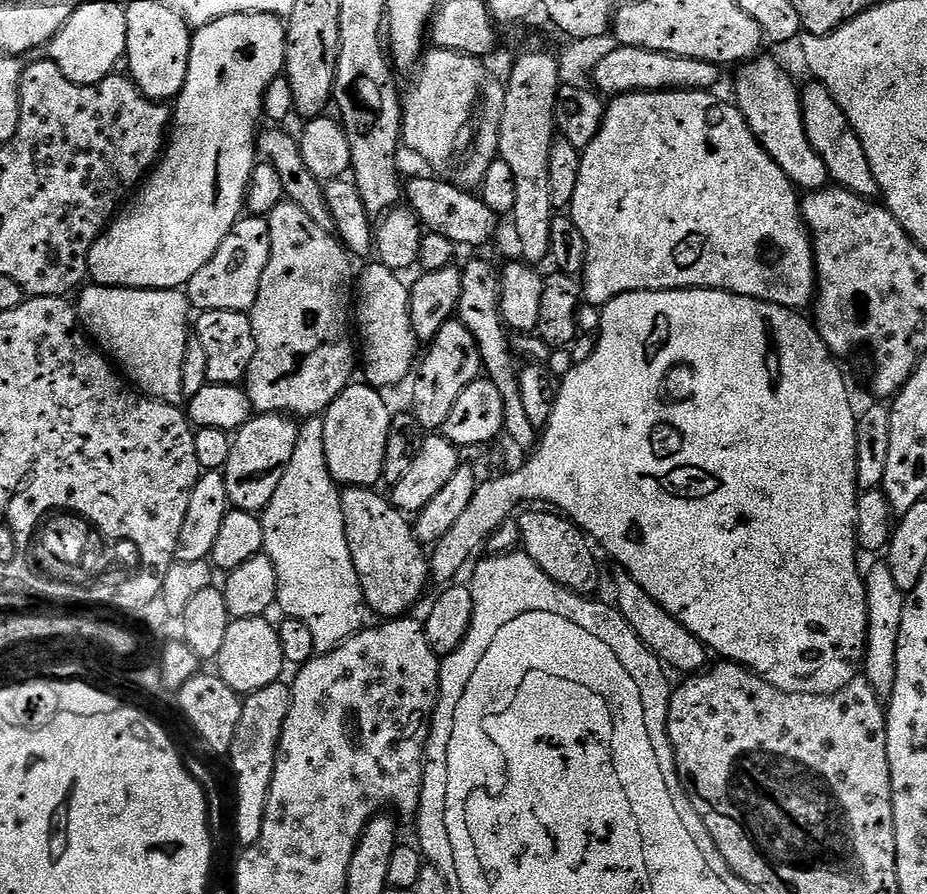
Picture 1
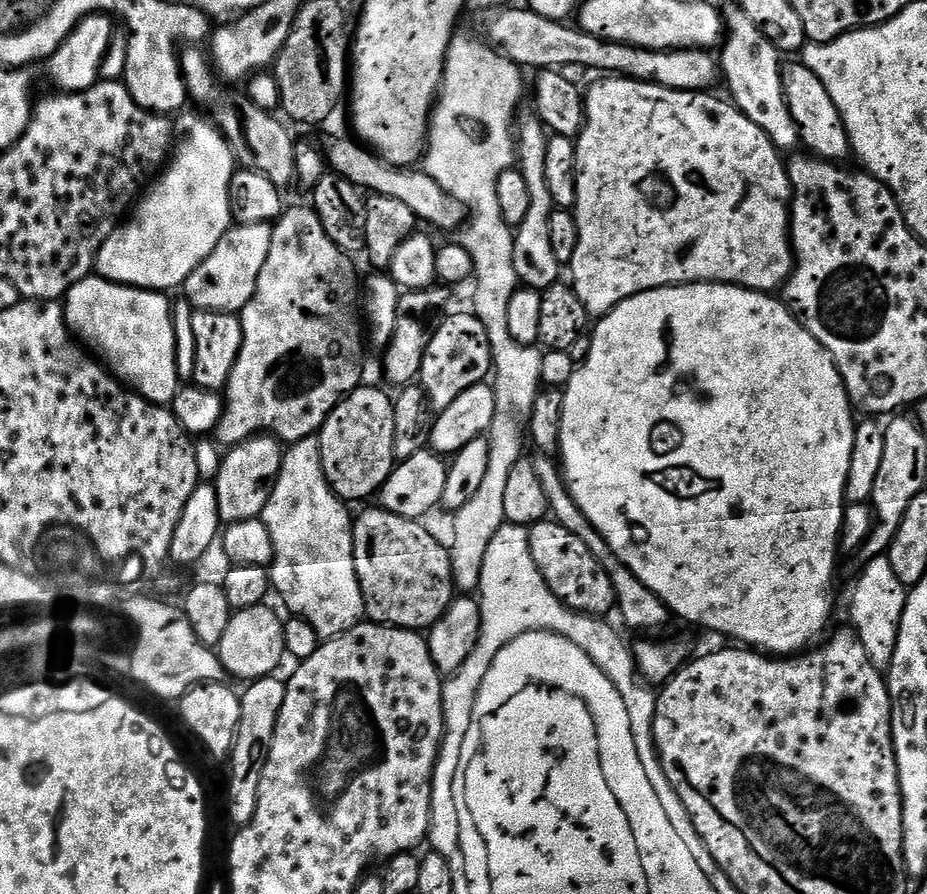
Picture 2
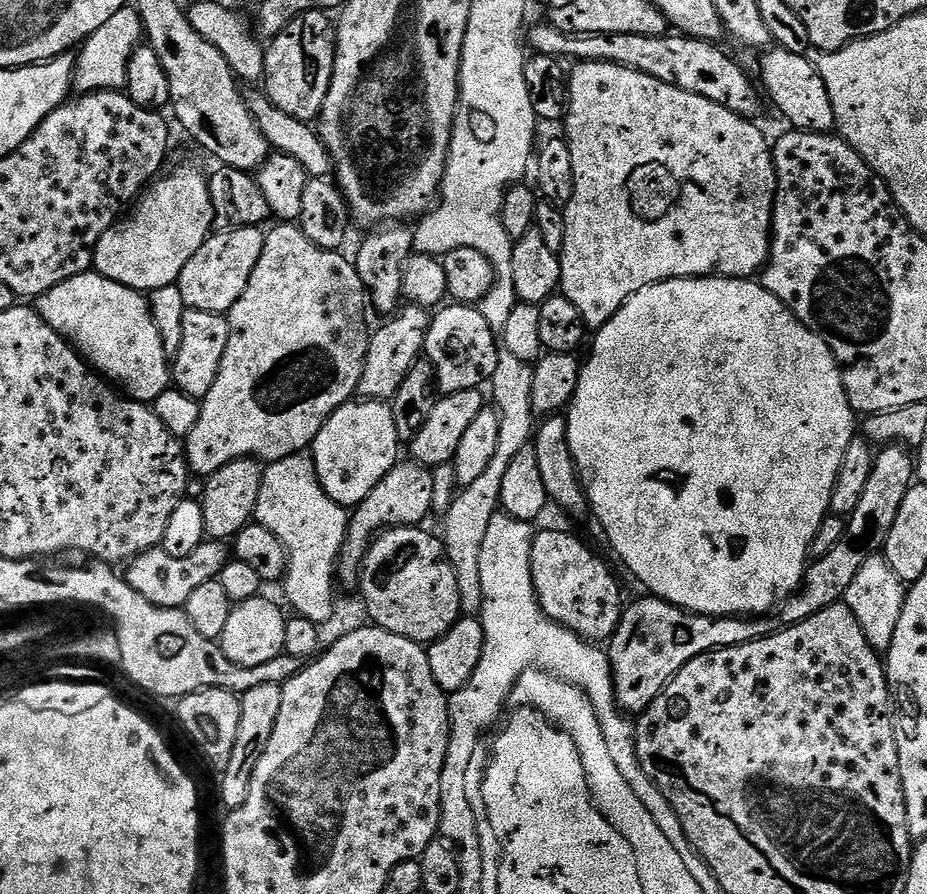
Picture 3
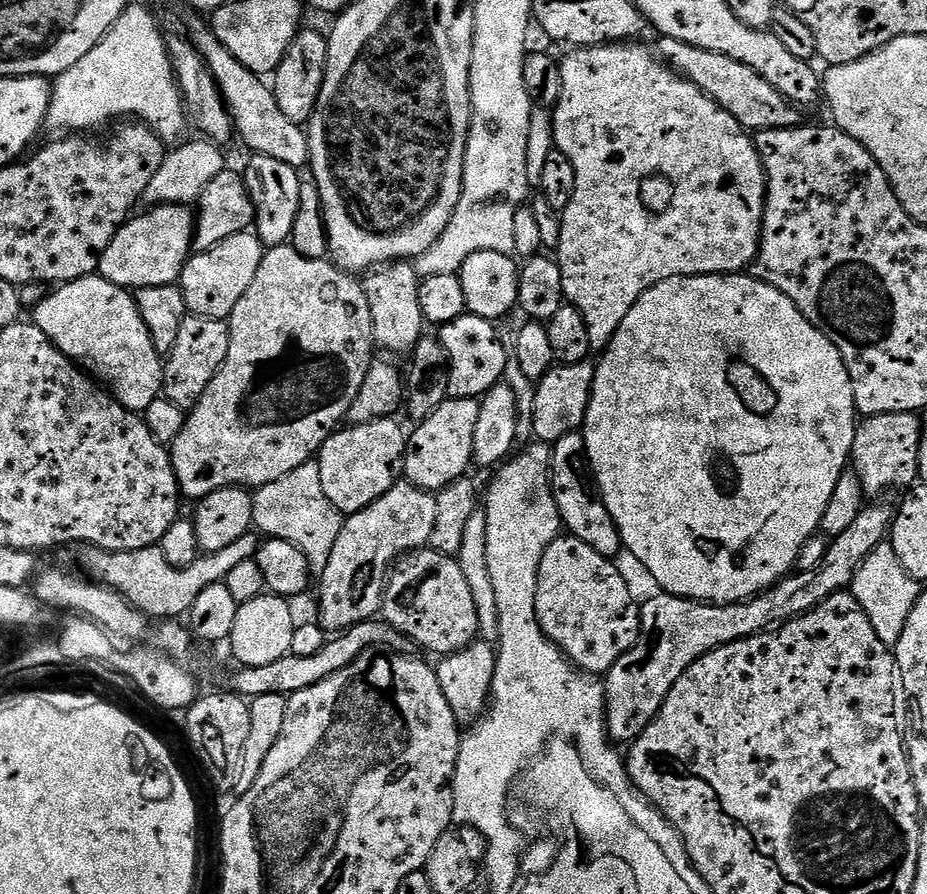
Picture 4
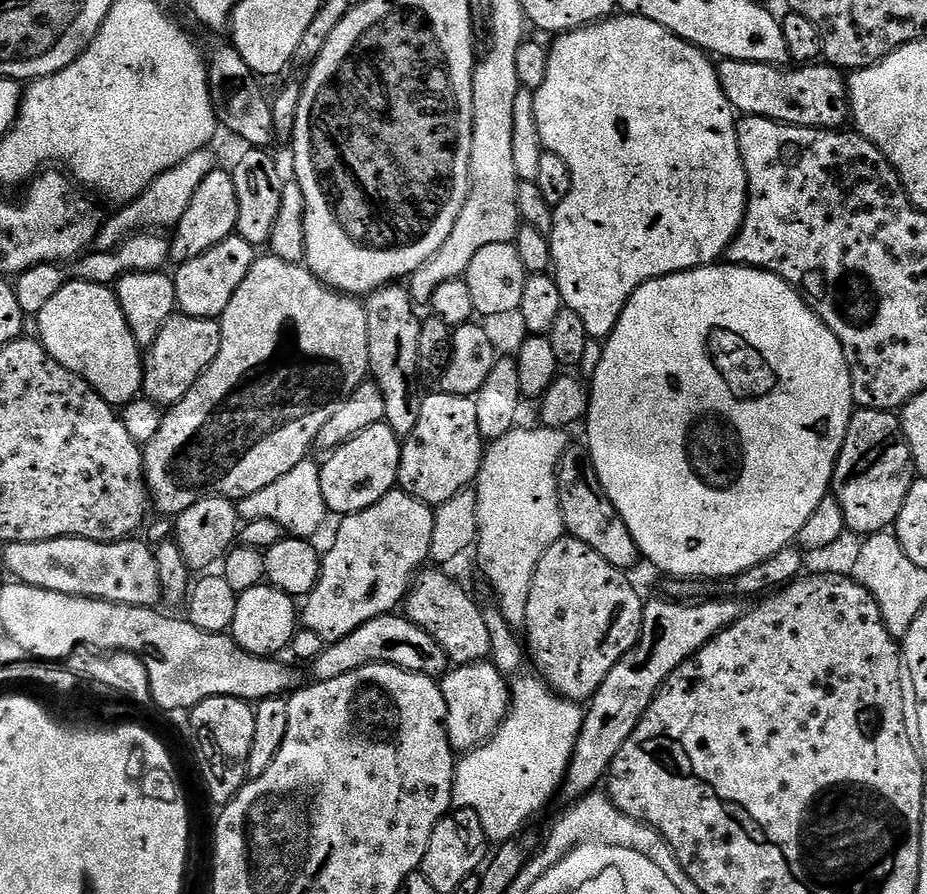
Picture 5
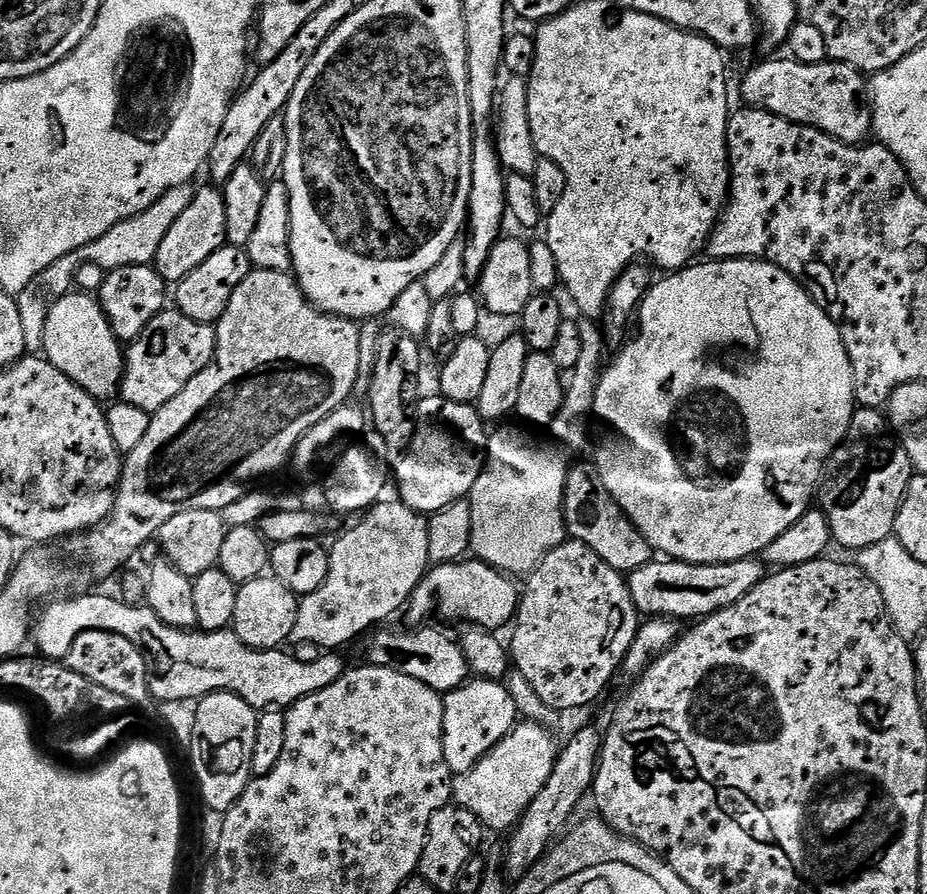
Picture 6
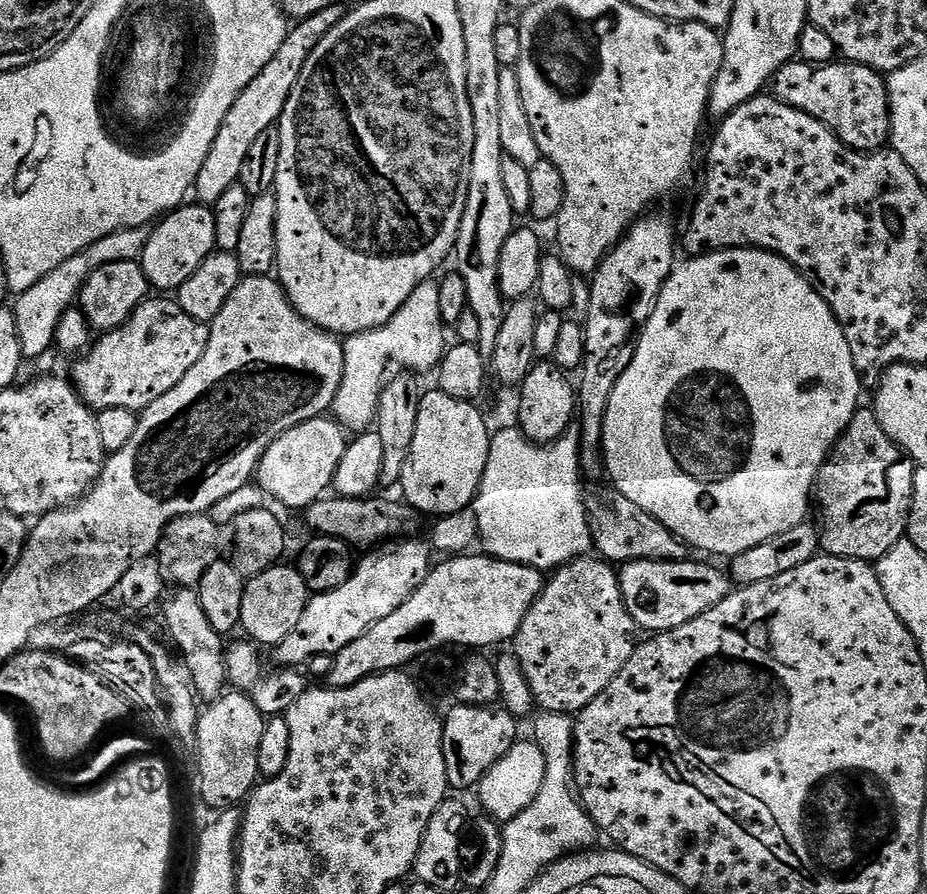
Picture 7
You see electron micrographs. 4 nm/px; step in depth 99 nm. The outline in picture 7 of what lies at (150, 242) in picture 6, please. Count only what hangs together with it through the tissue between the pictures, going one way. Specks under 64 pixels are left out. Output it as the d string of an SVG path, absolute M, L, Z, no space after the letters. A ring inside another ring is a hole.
M127 228L121 232L110 234L74 254L74 258L66 258L62 266L50 270L42 282L34 282L30 290L19 293L15 297L14 311L16 313L16 333L20 343L20 354L25 361L36 360L39 356L44 356L48 351L53 351L56 343L56 331L58 322L68 313L68 309L77 303L80 291L85 282L98 270L103 264L113 264L114 262L130 262L139 260L142 250L148 241L149 229Z

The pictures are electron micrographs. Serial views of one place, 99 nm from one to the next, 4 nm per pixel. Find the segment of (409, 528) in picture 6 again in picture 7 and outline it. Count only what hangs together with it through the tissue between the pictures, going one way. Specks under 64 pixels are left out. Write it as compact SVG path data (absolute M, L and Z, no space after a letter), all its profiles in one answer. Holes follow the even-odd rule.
M404 538L383 550L361 555L364 557L355 561L352 573L342 586L329 592L315 593L302 614L302 622L298 622L295 630L282 643L275 645L275 663L280 666L304 666L300 664L315 656L331 658L350 646L354 638L362 638L374 622L382 622L382 618L394 614L394 610L398 610L398 606L402 606L402 602L406 602L418 586L422 586L434 564L429 545L412 539Z

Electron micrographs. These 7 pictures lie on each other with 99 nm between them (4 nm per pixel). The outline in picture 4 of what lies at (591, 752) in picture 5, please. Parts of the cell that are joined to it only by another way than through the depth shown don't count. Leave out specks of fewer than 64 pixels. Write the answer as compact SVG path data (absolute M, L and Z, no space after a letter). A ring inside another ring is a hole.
M880 502L865 503L850 530L842 530L842 534L831 537L829 544L832 545L825 550L820 561L817 559L811 566L785 576L765 592L748 600L739 600L736 604L710 604L702 600L684 600L681 596L655 594L648 601L643 601L640 604L640 636L626 654L618 657L602 680L608 739L624 746L641 736L658 714L662 702L666 702L666 694L670 694L674 682L678 682L678 678L682 678L684 671L698 662L698 658L718 646L769 631L785 620L792 620L816 608L833 593L845 591L851 585L858 566L862 566L866 557L879 544L885 543L889 535L893 505L876 503Z

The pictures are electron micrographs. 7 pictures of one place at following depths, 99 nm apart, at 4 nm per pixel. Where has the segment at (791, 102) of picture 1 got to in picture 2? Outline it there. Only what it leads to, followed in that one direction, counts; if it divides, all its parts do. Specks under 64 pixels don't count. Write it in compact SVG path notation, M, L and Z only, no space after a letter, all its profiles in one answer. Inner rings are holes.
M732 2L727 9L723 9L724 26L726 35L722 41L724 53L719 53L720 71L723 83L728 83L727 95L736 109L754 126L758 126L768 135L772 144L781 150L797 147L800 144L800 131L790 114L790 106L784 93L784 73L782 71L782 53L779 48L750 22L750 14L740 8L739 3Z

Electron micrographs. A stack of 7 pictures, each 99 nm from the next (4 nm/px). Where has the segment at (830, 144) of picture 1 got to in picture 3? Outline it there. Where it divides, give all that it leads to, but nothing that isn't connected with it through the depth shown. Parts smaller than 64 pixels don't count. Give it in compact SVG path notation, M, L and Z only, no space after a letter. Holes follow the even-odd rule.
M779 46L769 47L761 56L764 56L760 60L763 89L767 97L769 94L772 98L773 106L792 123L789 125L798 132L831 133L836 128L834 106L830 106L826 82L822 82L822 74L818 74L811 59L808 56L790 54L790 50Z

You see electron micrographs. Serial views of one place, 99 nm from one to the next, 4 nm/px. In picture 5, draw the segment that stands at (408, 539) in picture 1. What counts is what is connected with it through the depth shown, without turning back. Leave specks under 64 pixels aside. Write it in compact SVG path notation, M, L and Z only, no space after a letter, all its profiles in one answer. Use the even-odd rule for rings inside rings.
M428 566L423 569L415 577L414 583L409 588L406 599L402 605L403 611L409 620L413 620L422 630L426 630L426 634L430 634L430 638L434 638L434 642L438 642L438 646L442 646L442 650L446 650L449 661L453 665L462 664L478 664L490 655L490 632L486 627L484 611L481 605L477 605L475 600L464 590L463 586L456 580L451 580L447 576L447 571L441 570L436 566Z

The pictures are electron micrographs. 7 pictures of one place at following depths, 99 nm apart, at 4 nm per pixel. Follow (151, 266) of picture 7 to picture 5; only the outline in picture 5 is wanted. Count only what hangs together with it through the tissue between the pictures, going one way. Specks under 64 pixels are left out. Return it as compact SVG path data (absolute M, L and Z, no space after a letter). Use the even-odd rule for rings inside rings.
M217 166L210 174L206 174L202 186L194 193L186 214L176 223L170 236L170 256L173 261L183 262L190 258L198 258L198 254L206 254L218 242L233 235L238 226L238 193L234 190L231 171Z

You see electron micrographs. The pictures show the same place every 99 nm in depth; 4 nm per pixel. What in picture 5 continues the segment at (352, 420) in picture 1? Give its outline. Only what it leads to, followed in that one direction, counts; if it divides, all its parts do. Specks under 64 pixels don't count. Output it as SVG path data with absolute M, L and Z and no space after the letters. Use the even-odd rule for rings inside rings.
M382 423L370 426L370 430L362 430L362 434L350 438L350 442L327 453L325 460L328 461L320 464L320 477L322 478L322 498L326 498L329 513L336 515L337 512L337 517L343 518L355 512L361 512L374 506L374 502L378 502L385 494L393 491L400 479L401 447L401 437L396 436L388 424Z

